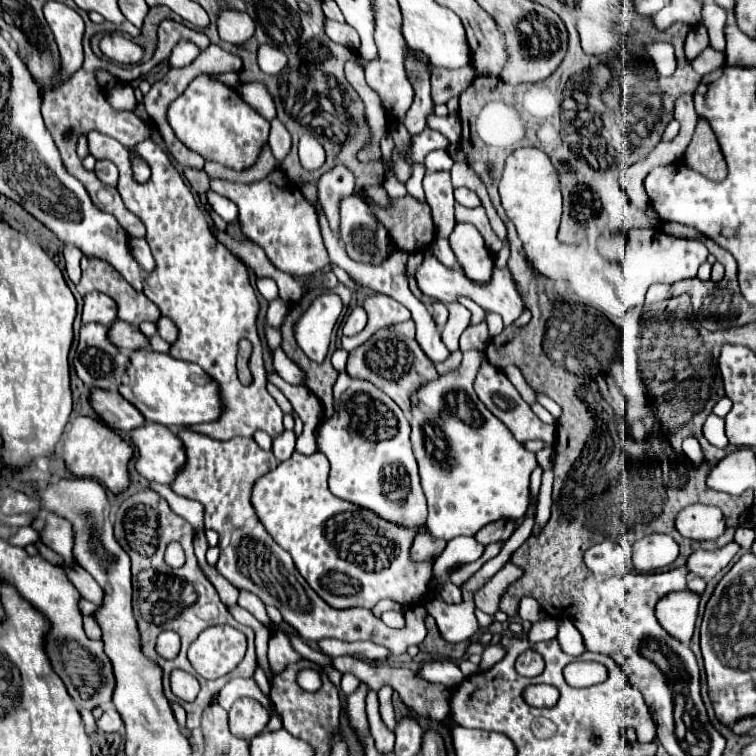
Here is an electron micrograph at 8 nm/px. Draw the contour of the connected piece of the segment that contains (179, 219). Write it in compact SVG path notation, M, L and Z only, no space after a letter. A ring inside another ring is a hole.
M90 132L88 146L94 158L112 160L118 166L118 192L124 200L124 206L146 226L144 238L152 250L156 268L146 274L142 292L160 308L160 314L168 316L180 330L170 354L174 358L198 364L220 384L222 394L226 394L226 410L220 420L212 424L200 424L190 430L208 434L216 440L252 436L256 430L264 430L268 436L276 438L284 432L284 412L266 390L268 374L264 368L262 342L256 328L260 304L254 288L250 286L246 266L212 236L204 210L198 206L190 186L184 182L160 146L156 146L152 140L144 140L136 146L136 152L150 164L152 170L150 180L144 184L134 182L130 154L120 142L106 134ZM240 338L248 338L253 346L249 362L252 362L250 368L254 382L250 386L242 386L236 374Z

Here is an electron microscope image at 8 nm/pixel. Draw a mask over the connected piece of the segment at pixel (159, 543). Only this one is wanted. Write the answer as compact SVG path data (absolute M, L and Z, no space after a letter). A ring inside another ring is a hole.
M146 490L140 494L130 496L128 500L122 502L122 506L116 512L116 524L114 524L114 532L116 532L116 540L122 544L122 548L128 552L128 556L132 558L132 610L134 610L134 618L138 622L138 630L140 630L140 648L144 652L144 656L148 656L152 662L156 662L162 668L162 674L170 674L172 668L182 668L186 672L192 674L192 666L188 662L188 646L198 638L198 634L210 626L216 624L228 624L234 626L236 630L244 632L248 636L248 650L244 660L224 678L216 678L216 680L206 680L202 676L198 676L200 682L200 692L196 696L194 702L184 702L180 698L176 698L170 692L170 684L164 686L164 696L172 702L178 702L184 710L186 710L186 726L188 730L198 728L200 726L200 716L204 712L206 706L210 706L210 700L216 692L220 692L220 688L234 677L249 678L254 675L256 670L256 652L254 652L254 632L248 626L238 624L230 612L226 610L226 606L220 602L220 598L216 596L216 588L212 586L212 582L206 578L206 574L198 568L198 560L194 556L194 548L192 548L192 536L194 536L194 528L180 518L178 514L174 514L168 506L168 502L156 494L154 490ZM170 542L180 542L184 546L186 552L186 564L178 570L170 568L164 562L164 548ZM206 604L216 604L218 608L218 616L200 616L200 610ZM160 630L176 630L182 636L182 650L180 656L176 656L174 660L164 660L156 654L154 650L154 642L156 642L156 634Z

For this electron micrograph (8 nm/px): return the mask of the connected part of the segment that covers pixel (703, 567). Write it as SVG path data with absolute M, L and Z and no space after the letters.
M730 542L722 548L716 550L696 550L690 554L688 558L688 570L694 572L696 576L710 580L714 578L720 570L724 570L728 566L728 562L734 558L734 554L740 550L740 546L736 542Z

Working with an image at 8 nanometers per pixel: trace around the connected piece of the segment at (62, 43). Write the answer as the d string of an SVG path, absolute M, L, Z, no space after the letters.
M48 2L44 6L44 18L60 50L60 82L62 82L68 80L82 66L84 22L72 8L60 2Z

